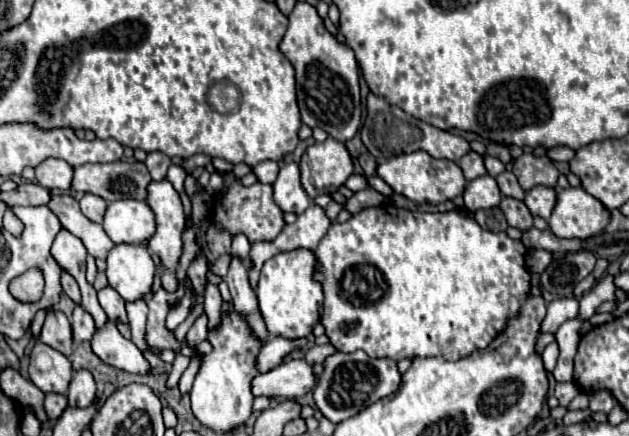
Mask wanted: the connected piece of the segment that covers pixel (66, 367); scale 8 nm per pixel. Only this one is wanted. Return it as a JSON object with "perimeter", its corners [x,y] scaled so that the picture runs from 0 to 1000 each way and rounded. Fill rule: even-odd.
{"perimeter":[[[57,784],[48,812],[48,872],[70,904],[76,899],[105,904],[108,881],[114,872],[114,835],[99,807],[67,784]]]}

